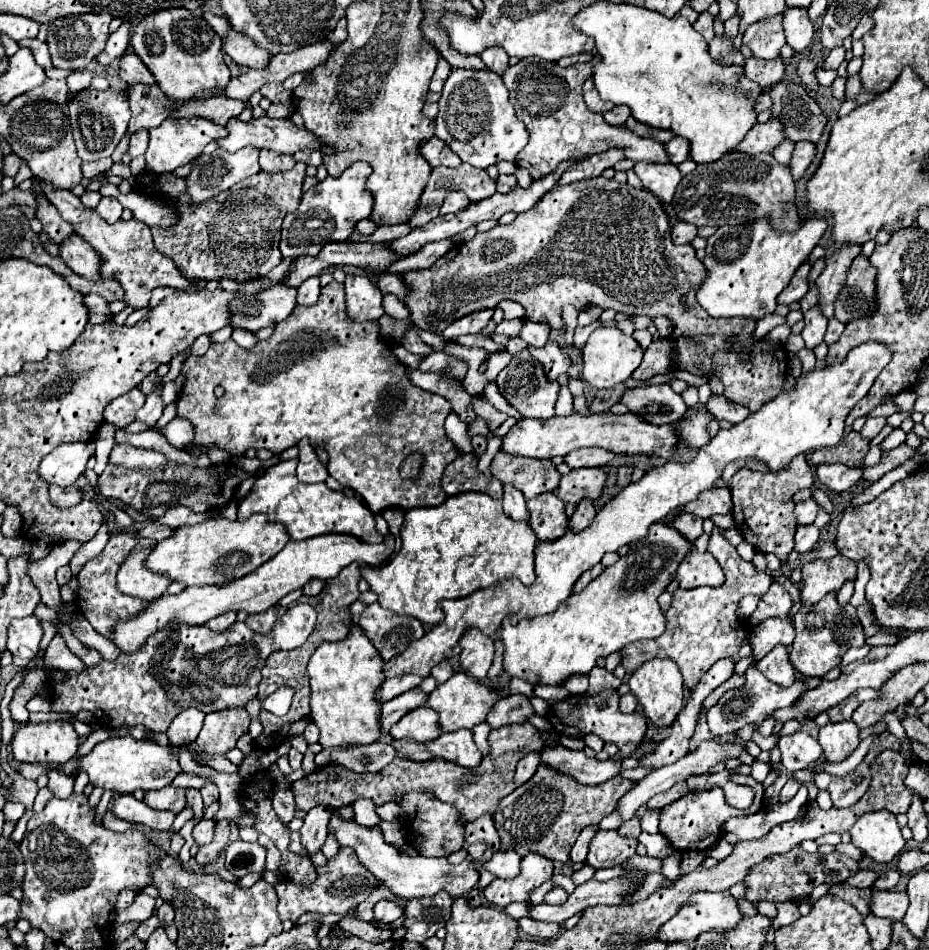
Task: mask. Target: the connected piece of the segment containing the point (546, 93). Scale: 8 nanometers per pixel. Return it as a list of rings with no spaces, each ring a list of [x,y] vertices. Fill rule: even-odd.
[[[523,58],[503,72],[503,84],[509,90],[515,114],[529,132],[529,144],[519,152],[515,164],[525,168],[533,180],[551,174],[565,160],[585,158],[611,148],[621,148],[625,158],[633,162],[667,162],[661,142],[635,136],[625,126],[607,126],[601,114],[595,114],[585,106],[581,86],[591,74],[593,62],[561,68],[557,62],[547,62],[543,58]]]

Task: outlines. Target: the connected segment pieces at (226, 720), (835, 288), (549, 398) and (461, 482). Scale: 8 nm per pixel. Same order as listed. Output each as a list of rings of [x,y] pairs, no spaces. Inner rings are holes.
[[[227,708],[211,712],[205,716],[201,734],[197,736],[193,748],[207,754],[225,754],[235,748],[237,740],[249,728],[249,714],[245,708]]]
[[[845,244],[825,258],[825,270],[817,280],[817,288],[819,288],[819,306],[827,318],[833,316],[833,304],[845,282],[845,272],[849,270],[857,254],[861,254],[861,246]]]
[[[525,350],[511,358],[511,362],[499,372],[497,376],[499,392],[505,396],[505,400],[517,408],[525,418],[553,418],[555,416],[555,402],[559,394],[559,384],[551,382],[543,370],[543,366],[531,358],[531,354]]]
[[[461,454],[451,466],[447,466],[441,484],[449,496],[455,496],[459,492],[477,490],[477,492],[487,492],[489,496],[499,500],[503,494],[501,492],[503,484],[495,478],[487,478],[487,474],[483,474],[477,468],[475,454]]]

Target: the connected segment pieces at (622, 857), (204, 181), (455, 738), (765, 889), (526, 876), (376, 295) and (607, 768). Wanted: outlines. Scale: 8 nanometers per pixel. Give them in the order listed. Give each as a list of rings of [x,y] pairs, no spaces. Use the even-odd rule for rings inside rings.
[[[599,830],[591,840],[587,864],[593,868],[611,868],[635,856],[637,840],[621,836],[617,830]]]
[[[247,146],[239,152],[227,152],[217,150],[209,156],[199,156],[187,176],[187,194],[191,194],[193,204],[205,202],[225,190],[229,190],[233,184],[261,172],[259,168],[259,148]]]
[[[457,730],[449,734],[441,734],[439,740],[425,744],[435,756],[459,764],[463,768],[477,768],[481,764],[483,754],[477,750],[469,730]]]
[[[799,846],[793,848],[787,854],[777,854],[767,860],[763,860],[759,866],[751,868],[751,874],[745,878],[747,884],[747,900],[749,902],[759,902],[759,900],[769,900],[769,902],[787,902],[795,900],[797,896],[809,894],[815,886],[827,882],[827,884],[841,884],[845,882],[851,874],[859,870],[859,864],[849,858],[847,854],[809,854],[801,850]]]
[[[527,854],[521,860],[521,874],[517,878],[505,882],[493,880],[483,890],[483,896],[493,906],[501,908],[505,908],[511,902],[529,902],[529,894],[543,882],[551,880],[551,876],[553,876],[553,862],[549,858],[539,858],[539,854]]]
[[[345,276],[345,298],[347,298],[347,314],[355,320],[379,320],[383,316],[381,292],[373,286],[367,276]]]
[[[563,746],[541,750],[541,760],[549,766],[555,766],[555,770],[563,774],[567,772],[581,784],[603,784],[623,770],[619,760],[615,762],[613,758],[609,758],[605,762],[599,762],[597,758],[587,758],[585,752],[567,750]]]

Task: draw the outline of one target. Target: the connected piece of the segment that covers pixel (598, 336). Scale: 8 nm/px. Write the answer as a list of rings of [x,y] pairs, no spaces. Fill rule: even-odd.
[[[597,328],[585,348],[583,348],[583,380],[593,388],[613,388],[619,382],[625,382],[631,378],[631,374],[639,368],[643,360],[643,348],[633,336],[623,334],[617,328]]]

